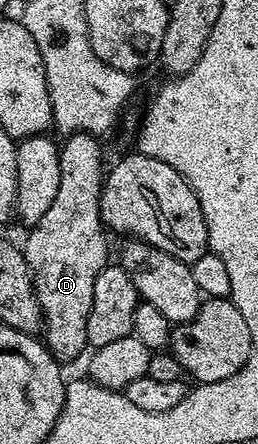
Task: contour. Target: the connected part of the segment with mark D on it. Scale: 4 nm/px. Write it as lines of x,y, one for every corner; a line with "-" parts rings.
73,132
62,141
59,154
61,166
61,186
57,186
57,198
49,205
49,210
41,214
38,222
30,225
27,241
22,241
23,256
31,267
35,282
35,293
39,305
43,307
43,330
47,349
60,362
75,360
83,351
88,351
87,319
89,306
93,306
93,282
97,282
97,274
109,263
107,257
107,236
103,219
99,216
99,195
103,193
105,164
103,168
103,152
94,135
90,132

